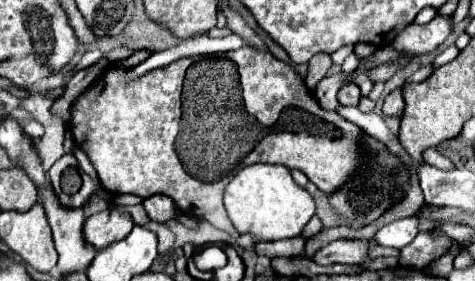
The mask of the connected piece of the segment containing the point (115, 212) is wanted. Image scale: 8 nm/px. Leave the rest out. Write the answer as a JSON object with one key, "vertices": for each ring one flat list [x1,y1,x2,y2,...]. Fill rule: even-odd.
{"vertices":[[109,206,103,212,97,212,87,218,83,226,85,240,97,250,109,246,115,240,123,240,133,228,133,218,119,206]]}

